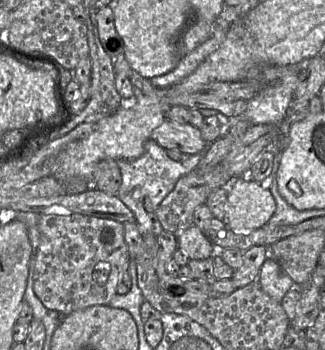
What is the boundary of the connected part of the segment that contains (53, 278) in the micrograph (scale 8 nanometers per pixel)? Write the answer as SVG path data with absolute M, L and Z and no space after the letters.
M53 205L40 214L38 230L40 244L34 292L44 306L64 315L90 306L108 306L117 294L118 281L128 271L130 263L124 240L124 224Z

